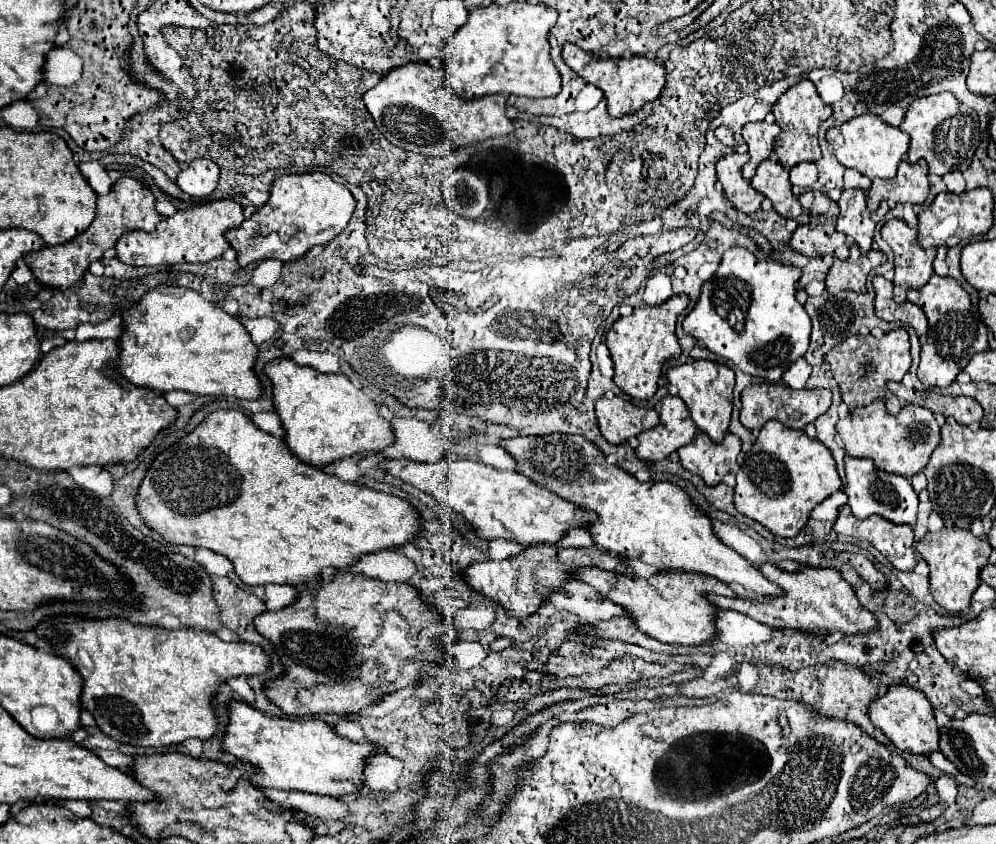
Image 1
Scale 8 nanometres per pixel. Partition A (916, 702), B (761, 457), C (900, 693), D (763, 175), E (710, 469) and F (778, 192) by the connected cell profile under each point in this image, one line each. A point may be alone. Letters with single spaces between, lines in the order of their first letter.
A C
B
D F
E

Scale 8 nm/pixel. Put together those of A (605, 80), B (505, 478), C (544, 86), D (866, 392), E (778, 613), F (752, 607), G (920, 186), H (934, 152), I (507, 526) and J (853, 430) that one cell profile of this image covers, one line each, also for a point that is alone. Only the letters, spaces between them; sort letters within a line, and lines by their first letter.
A
B I
C
D
E F
G
H
J

